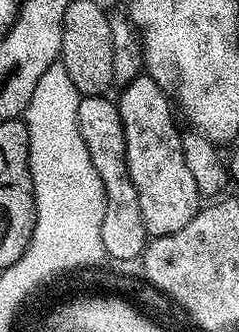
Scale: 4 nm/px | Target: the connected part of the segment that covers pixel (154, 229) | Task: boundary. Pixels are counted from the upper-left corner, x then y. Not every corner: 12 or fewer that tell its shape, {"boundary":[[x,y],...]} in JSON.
{"boundary":[[121,86],[128,175],[151,238],[200,208],[166,90]]}

